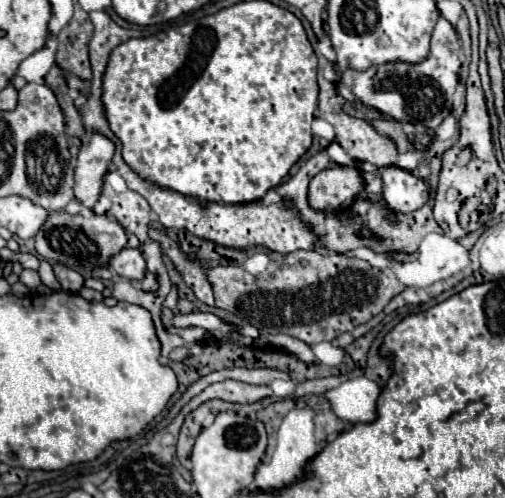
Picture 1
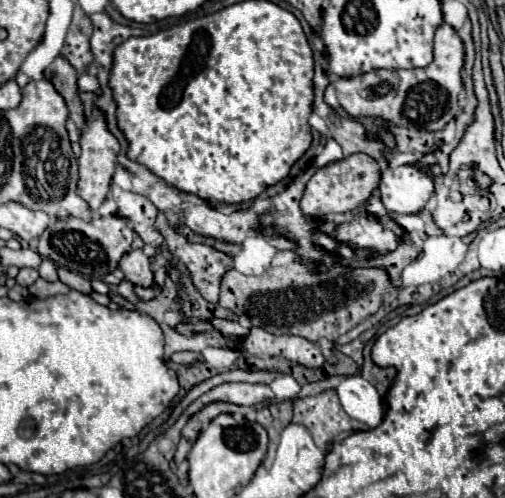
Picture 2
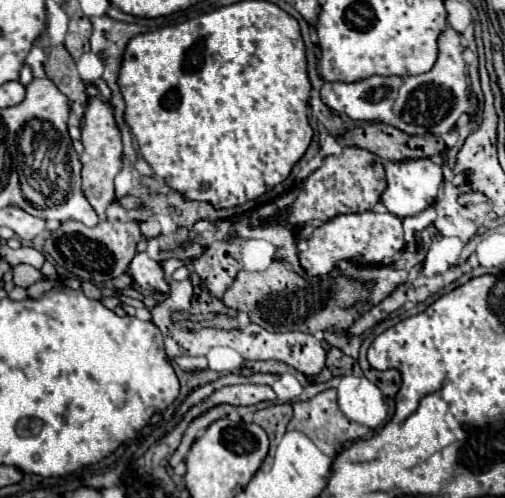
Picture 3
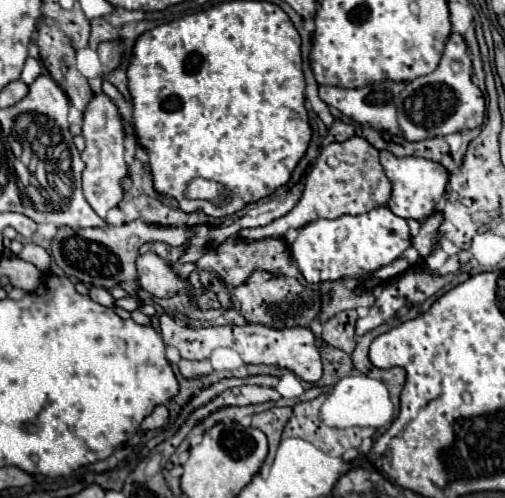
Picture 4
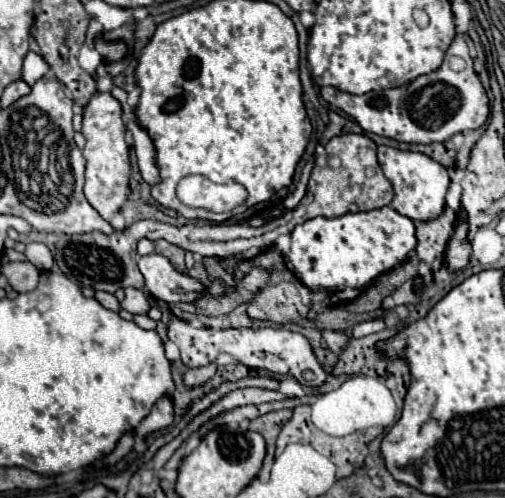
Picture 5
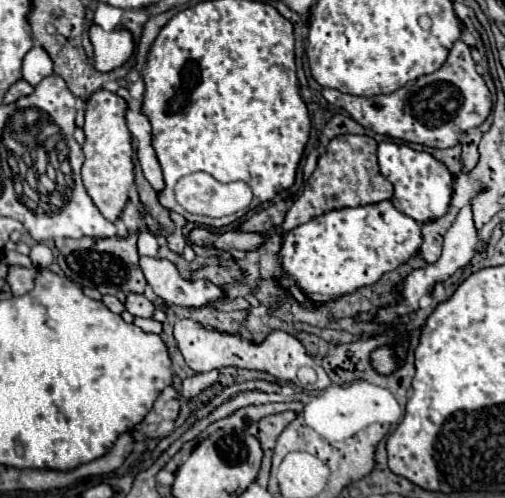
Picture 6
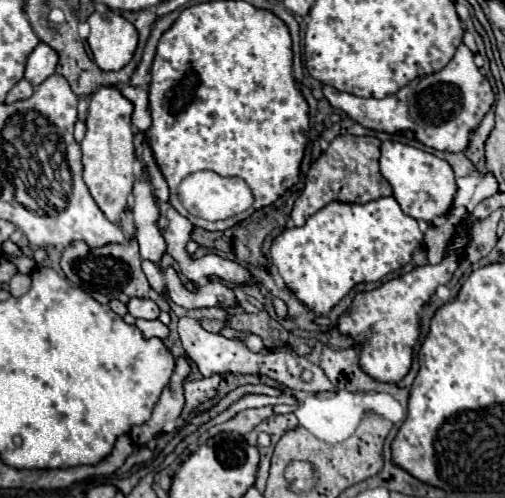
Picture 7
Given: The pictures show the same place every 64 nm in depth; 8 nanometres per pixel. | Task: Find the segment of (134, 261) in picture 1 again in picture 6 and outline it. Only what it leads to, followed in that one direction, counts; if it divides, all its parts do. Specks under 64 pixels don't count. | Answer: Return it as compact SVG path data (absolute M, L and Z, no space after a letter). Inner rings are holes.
M140 258L140 268L150 284L150 288L168 304L178 304L186 308L200 308L224 298L224 290L212 282L204 280L184 280L176 266L168 260Z

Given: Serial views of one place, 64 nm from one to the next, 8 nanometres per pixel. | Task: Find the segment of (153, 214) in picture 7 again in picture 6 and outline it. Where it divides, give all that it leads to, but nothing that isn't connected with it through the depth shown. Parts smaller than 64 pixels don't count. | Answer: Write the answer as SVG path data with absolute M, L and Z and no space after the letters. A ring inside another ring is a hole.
M142 228L140 234L138 234L138 252L140 252L140 256L156 258L158 248L160 248L158 234L152 234L148 228Z

